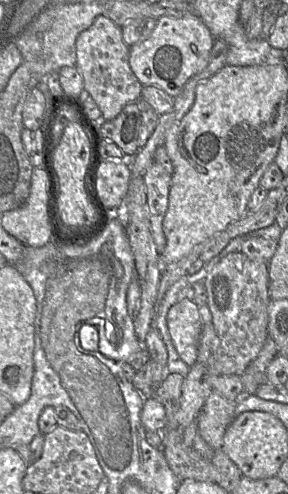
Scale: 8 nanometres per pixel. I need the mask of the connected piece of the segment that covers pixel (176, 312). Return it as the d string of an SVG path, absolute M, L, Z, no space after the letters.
M184 299L171 306L167 314L172 342L180 358L190 367L197 361L202 330L199 308L193 300Z

